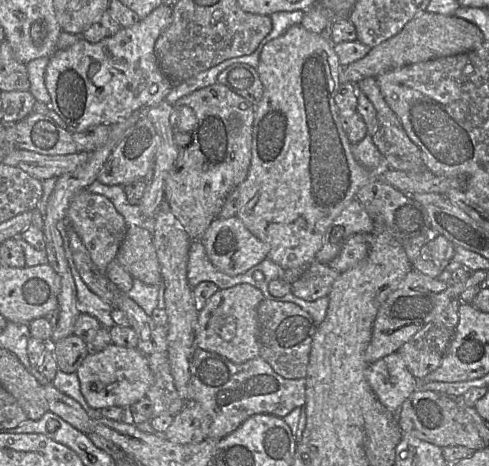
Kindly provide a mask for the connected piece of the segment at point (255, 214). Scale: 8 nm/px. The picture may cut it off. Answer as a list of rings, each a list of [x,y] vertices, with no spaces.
[[[301,24],[289,27],[282,35],[265,44],[256,71],[263,85],[263,96],[255,106],[251,162],[246,179],[238,186],[236,216],[259,240],[269,246],[267,258],[284,270],[309,266],[322,248],[324,236],[335,218],[356,193],[366,184],[379,180],[404,194],[437,193],[445,195],[451,189],[465,190],[465,177],[444,177],[424,168],[419,173],[393,170],[370,172],[354,158],[352,146],[344,132],[335,95],[340,86],[339,58],[329,39],[310,32]]]

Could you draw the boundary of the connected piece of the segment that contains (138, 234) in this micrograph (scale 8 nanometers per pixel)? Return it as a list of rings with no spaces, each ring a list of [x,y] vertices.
[[[128,226],[116,260],[133,278],[147,285],[159,286],[162,282],[153,236],[144,228]]]

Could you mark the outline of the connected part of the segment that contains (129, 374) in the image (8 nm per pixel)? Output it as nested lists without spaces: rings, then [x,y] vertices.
[[[109,344],[97,353],[89,353],[76,371],[80,390],[88,405],[94,409],[108,406],[128,408],[143,397],[153,384],[147,356],[136,348]]]

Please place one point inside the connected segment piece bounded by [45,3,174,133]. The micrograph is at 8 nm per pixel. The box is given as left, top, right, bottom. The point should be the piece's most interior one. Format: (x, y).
(90, 84)

